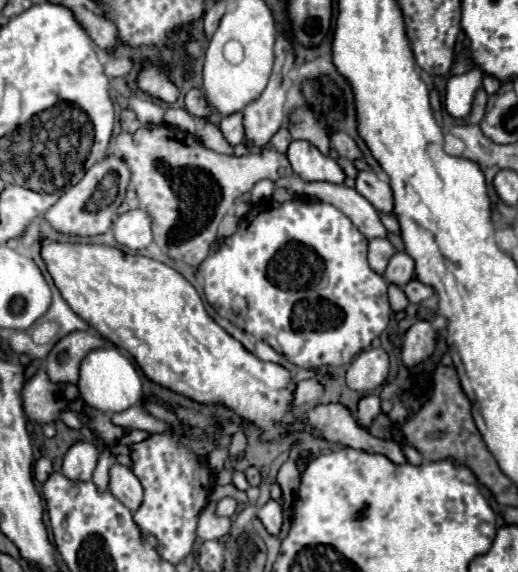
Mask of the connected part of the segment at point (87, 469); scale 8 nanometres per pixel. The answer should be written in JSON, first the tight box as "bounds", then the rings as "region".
{"bounds":[62,443,98,481],"region":[[[74,443],[62,463],[62,473],[72,481],[90,481],[98,463],[98,449],[92,443]]]}

